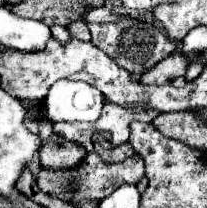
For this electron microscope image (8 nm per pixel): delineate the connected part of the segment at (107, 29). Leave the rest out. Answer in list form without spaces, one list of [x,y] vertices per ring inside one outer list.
[[[128,17],[120,23],[88,23],[88,29],[92,33],[92,43],[98,45],[106,55],[110,55],[120,67],[124,67],[130,73],[140,75],[176,51],[176,45],[170,39],[166,39],[158,27],[140,19]]]

